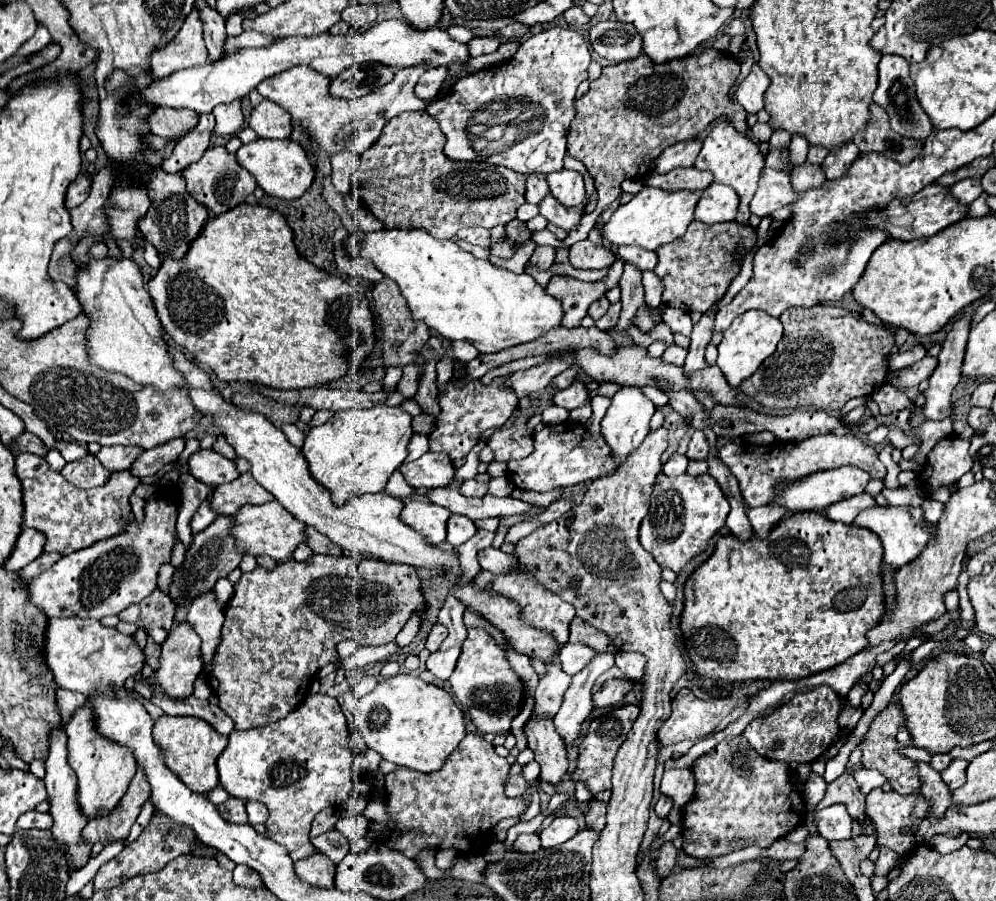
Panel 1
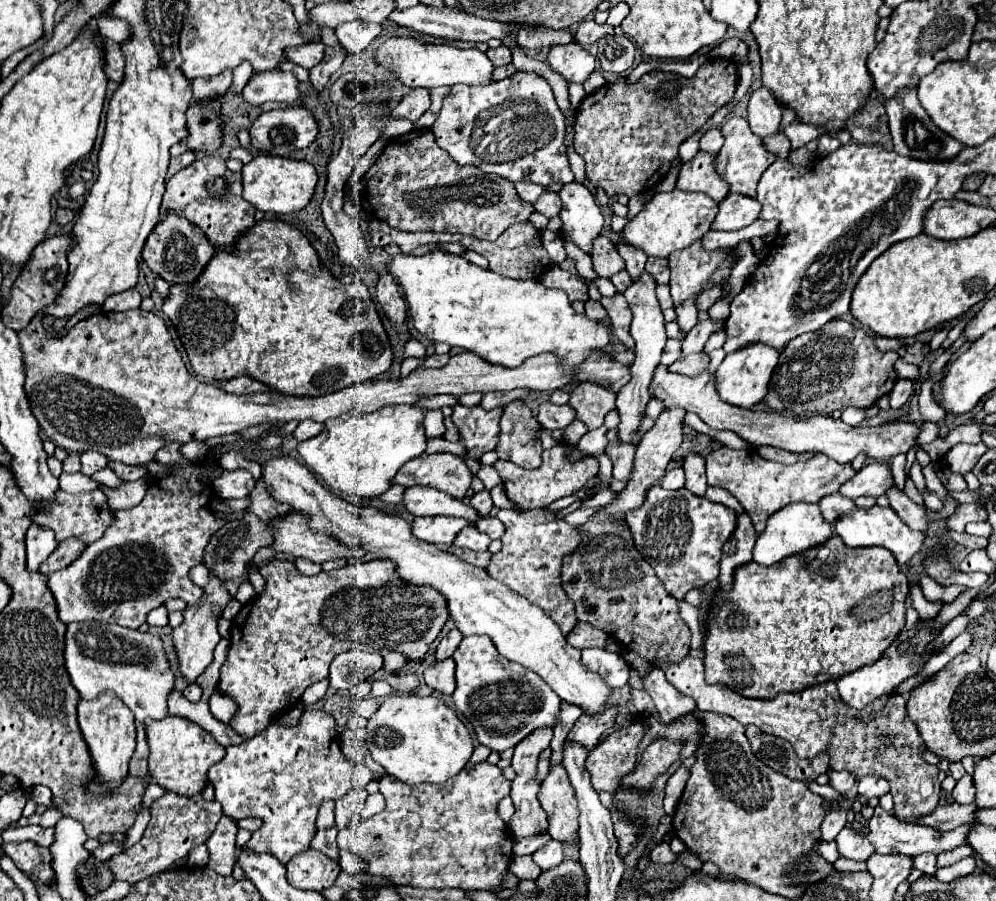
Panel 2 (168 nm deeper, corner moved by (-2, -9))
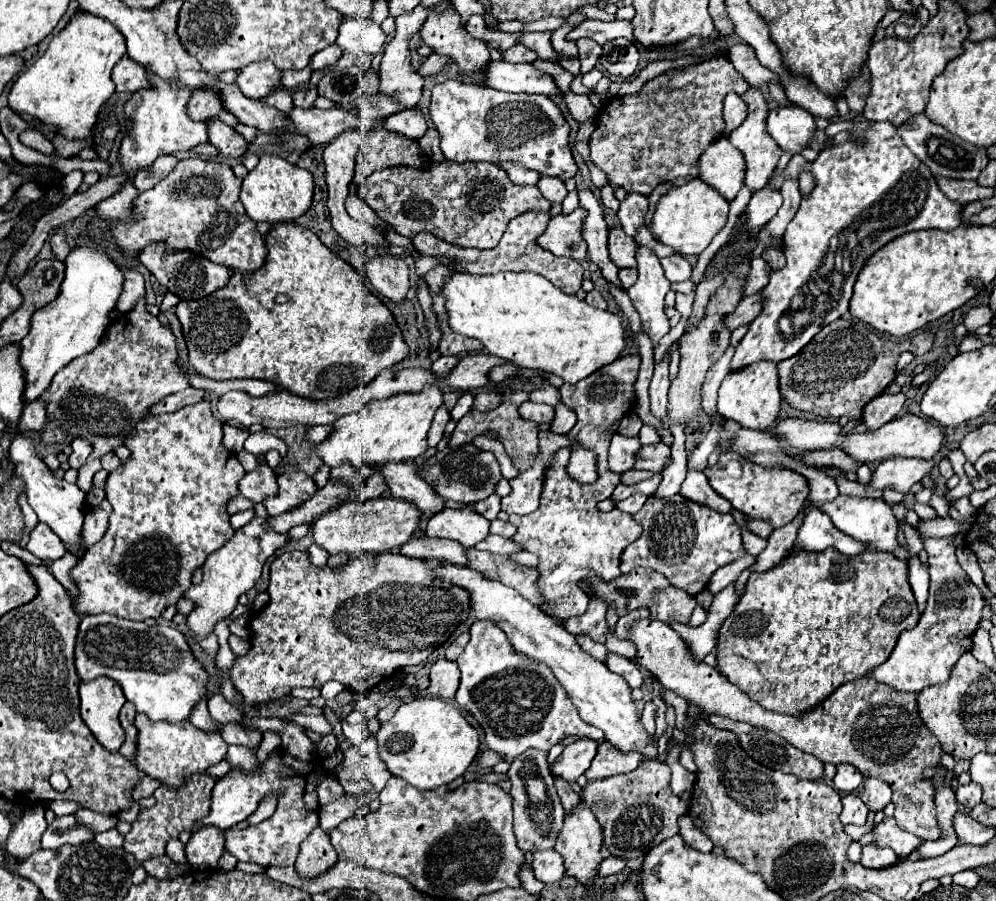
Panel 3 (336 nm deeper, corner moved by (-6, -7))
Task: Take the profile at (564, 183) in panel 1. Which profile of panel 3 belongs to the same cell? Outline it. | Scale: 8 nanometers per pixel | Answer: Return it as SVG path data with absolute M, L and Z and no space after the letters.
M583 190L577 194L579 194L579 206L587 208L583 238L587 240L587 246L589 246L589 260L593 260L601 268L605 280L623 288L619 282L619 276L617 276L619 268L611 262L609 252L607 252L607 224L603 220L603 210L591 190Z

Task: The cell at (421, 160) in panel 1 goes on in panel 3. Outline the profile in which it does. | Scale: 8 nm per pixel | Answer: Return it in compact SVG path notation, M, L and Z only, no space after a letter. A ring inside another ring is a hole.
M445 160L443 164L431 164L429 170L407 166L385 168L373 172L357 192L381 220L391 224L395 232L405 238L431 232L439 240L477 250L495 248L511 218L529 210L547 212L551 208L551 202L543 198L537 186L513 184L507 180L507 174L491 162L457 164ZM405 186L409 186L411 196L405 192Z

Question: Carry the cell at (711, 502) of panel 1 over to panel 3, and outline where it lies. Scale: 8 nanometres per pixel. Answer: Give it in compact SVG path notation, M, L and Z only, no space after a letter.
M679 494L663 500L649 496L633 518L643 526L643 536L623 550L619 566L621 574L629 574L637 566L651 568L661 572L671 586L697 596L707 588L715 570L745 554L741 528L731 514L691 504L691 500L683 500Z

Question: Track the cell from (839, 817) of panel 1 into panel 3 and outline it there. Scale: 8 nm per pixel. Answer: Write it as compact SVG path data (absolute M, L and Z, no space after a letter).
M867 846L863 848L863 858L861 858L861 864L865 868L889 868L893 864L897 864L901 858L891 852L891 848L875 848L875 846Z

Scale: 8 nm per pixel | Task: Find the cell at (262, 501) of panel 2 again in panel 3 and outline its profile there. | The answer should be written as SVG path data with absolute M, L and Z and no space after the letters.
M299 470L283 472L277 478L277 484L279 484L279 494L263 502L271 516L279 516L283 512L289 512L301 506L317 492L315 482L305 472L299 472Z

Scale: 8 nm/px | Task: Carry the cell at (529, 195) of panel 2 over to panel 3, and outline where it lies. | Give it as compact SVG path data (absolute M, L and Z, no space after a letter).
M505 160L505 162L495 162L499 168L503 168L509 176L511 182L515 184L537 184L539 180L539 172L535 170L529 170L529 168L523 168L521 164L517 162L511 162L511 160Z

